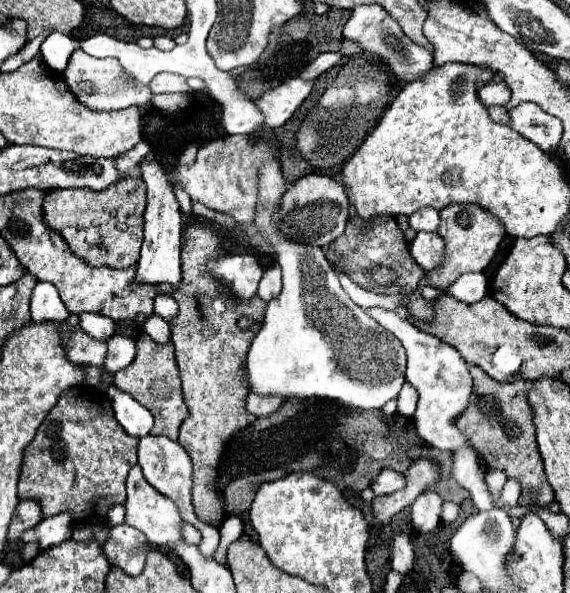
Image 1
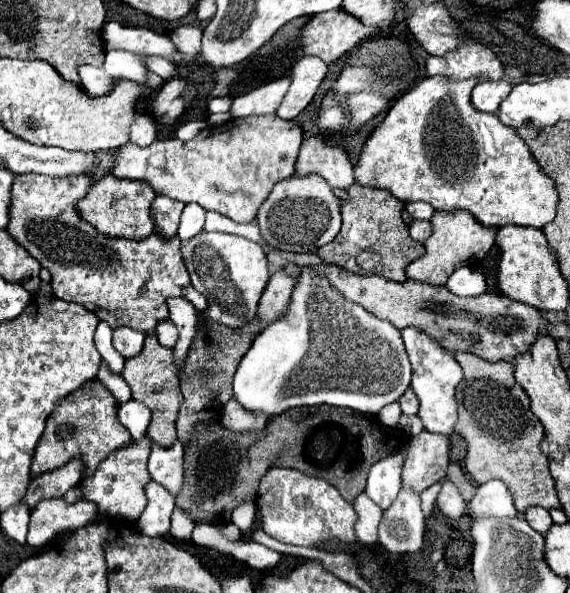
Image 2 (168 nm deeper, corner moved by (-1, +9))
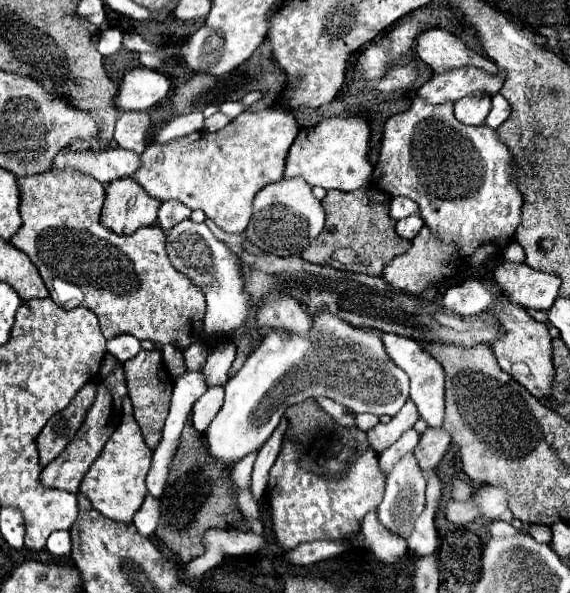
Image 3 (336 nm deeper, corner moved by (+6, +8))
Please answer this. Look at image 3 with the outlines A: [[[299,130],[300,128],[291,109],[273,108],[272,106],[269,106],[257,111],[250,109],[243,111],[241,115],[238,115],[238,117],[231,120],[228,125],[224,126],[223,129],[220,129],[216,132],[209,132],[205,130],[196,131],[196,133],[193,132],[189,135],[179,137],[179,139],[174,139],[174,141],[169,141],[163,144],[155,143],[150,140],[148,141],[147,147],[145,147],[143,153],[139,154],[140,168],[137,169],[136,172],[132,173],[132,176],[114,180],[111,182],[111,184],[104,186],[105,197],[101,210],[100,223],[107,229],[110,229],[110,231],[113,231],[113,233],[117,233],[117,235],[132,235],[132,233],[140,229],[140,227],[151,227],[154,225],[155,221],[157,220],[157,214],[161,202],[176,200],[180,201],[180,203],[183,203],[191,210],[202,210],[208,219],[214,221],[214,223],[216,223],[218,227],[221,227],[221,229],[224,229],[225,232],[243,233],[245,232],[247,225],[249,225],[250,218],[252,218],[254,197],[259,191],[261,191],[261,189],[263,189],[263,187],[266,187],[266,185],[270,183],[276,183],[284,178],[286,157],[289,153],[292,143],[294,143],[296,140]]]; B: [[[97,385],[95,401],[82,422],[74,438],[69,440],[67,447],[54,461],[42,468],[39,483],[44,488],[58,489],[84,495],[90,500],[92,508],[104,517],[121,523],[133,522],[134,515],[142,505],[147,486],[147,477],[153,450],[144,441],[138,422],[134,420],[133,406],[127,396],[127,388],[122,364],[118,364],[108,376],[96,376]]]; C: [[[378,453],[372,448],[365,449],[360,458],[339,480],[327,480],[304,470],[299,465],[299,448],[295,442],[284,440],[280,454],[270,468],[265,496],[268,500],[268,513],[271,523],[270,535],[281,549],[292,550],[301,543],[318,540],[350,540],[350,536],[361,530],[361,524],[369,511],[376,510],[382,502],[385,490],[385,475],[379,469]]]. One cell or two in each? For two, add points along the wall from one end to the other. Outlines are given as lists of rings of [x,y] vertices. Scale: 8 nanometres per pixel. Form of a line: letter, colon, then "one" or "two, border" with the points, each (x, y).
A: two, border (130, 178), (133, 178), (151, 196), (161, 201)
B: two, border (126, 396), (121, 400), (121, 420), (81, 478), (77, 493)
C: one

